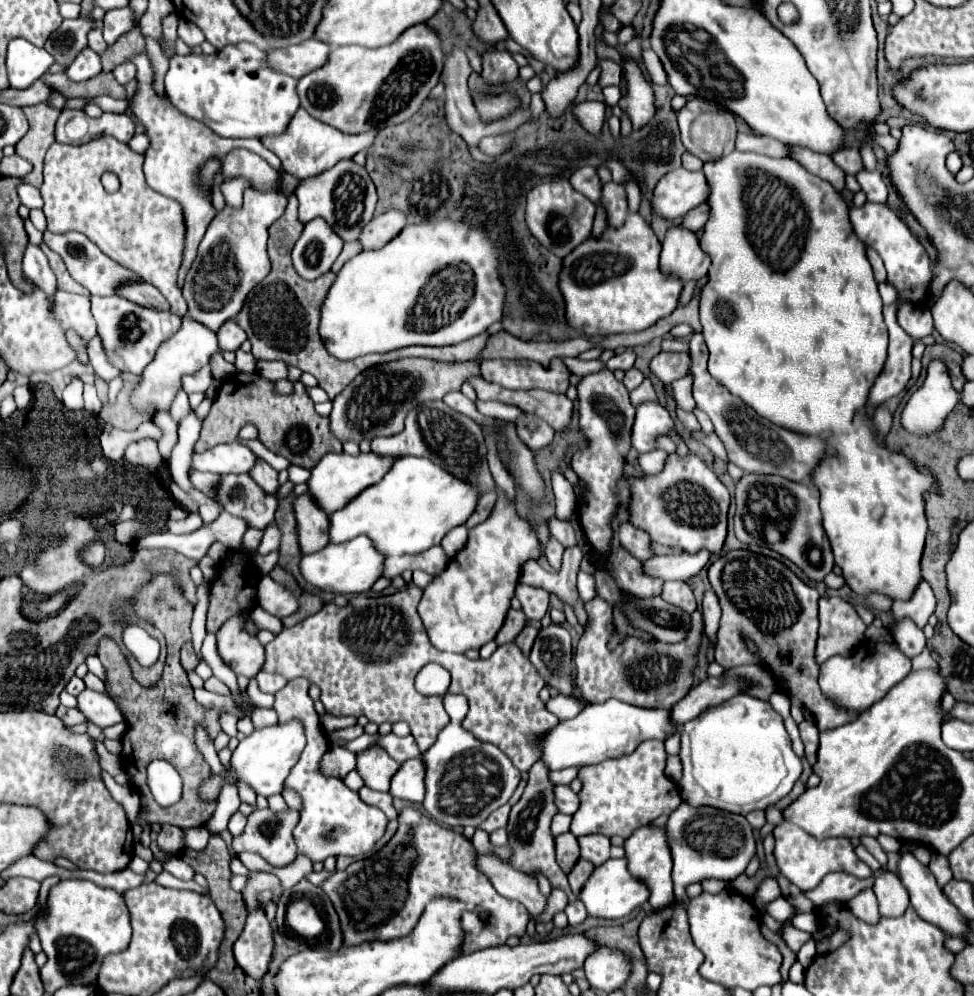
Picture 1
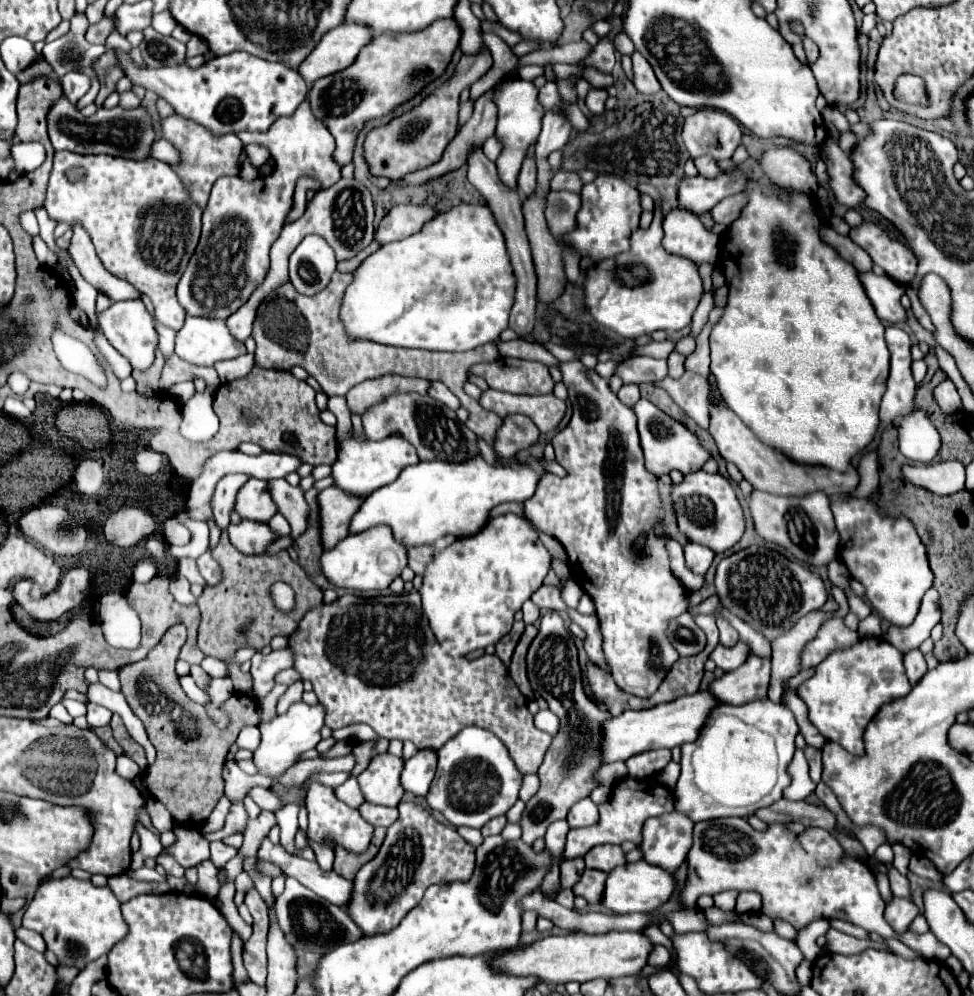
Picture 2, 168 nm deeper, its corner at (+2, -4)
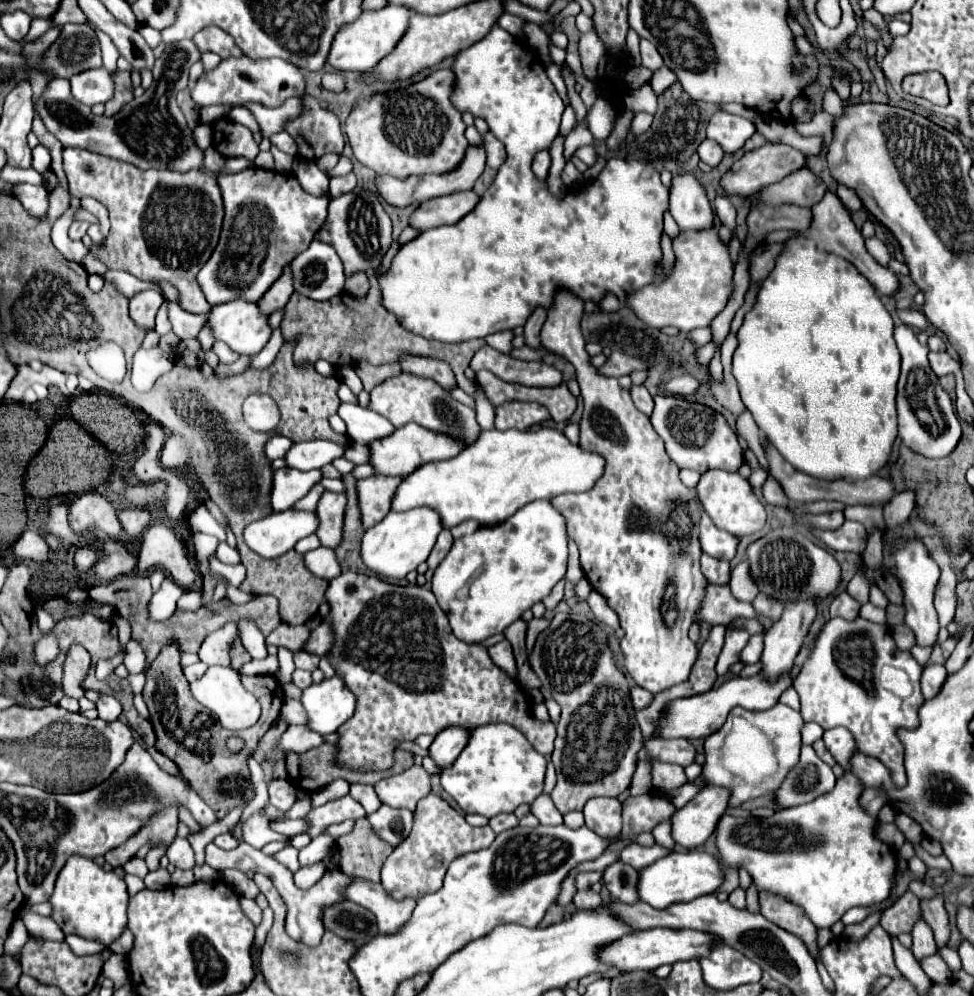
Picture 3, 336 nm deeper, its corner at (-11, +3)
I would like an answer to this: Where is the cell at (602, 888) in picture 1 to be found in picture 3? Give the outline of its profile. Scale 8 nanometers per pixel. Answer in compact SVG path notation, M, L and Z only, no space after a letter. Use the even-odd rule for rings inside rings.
M671 851L669 855L661 857L659 861L643 867L639 871L639 899L649 903L655 909L665 909L671 903L691 901L695 897L713 893L723 883L721 865L713 855L707 855L703 851Z

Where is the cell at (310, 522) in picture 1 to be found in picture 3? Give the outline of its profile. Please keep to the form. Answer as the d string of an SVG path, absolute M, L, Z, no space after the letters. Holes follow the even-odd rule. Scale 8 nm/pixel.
M373 475L357 481L357 499L359 499L363 529L377 525L389 513L389 501L399 481L401 477L383 477L383 475Z

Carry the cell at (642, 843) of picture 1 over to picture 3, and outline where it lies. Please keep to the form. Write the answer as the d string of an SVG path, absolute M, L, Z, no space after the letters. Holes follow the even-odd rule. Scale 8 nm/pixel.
M703 787L695 799L671 815L671 837L685 849L701 847L715 831L717 819L727 809L729 791L723 787Z

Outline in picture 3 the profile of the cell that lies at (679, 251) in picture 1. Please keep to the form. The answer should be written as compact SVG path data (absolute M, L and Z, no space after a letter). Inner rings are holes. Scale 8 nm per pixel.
M693 175L673 177L669 211L681 231L707 231L715 227L715 215L703 185Z

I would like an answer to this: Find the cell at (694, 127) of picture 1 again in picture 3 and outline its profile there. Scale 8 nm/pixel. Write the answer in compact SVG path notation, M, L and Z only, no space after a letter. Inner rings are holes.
M717 111L707 125L707 139L717 141L725 153L739 151L755 133L755 125L739 115Z

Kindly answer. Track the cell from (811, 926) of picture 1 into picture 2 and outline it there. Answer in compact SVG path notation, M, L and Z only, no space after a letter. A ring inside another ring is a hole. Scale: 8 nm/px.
M816 920L814 924L810 924L802 932L798 932L796 942L798 942L800 950L804 952L804 959L814 962L820 956L822 949L817 945L816 938L822 936L822 934L826 934L828 928L830 928L828 920Z

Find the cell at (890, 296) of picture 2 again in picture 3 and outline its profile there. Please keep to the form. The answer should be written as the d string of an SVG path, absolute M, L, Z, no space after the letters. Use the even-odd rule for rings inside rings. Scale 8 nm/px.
M827 191L825 197L823 197L823 201L819 201L811 211L813 211L813 225L811 225L811 229L809 229L807 233L803 233L805 237L811 237L821 249L825 249L825 251L829 251L829 253L835 253L835 255L847 259L849 263L853 263L853 265L857 267L857 271L859 271L861 275L865 275L865 277L875 285L875 289L877 289L881 295L893 297L893 295L899 291L899 287L901 287L899 275L897 275L893 269L879 265L879 263L867 253L867 249L865 249L865 245L863 245L863 235L859 233L859 229L857 229L855 223L851 221L849 211L845 209L845 205L839 201L839 197L837 197L835 193Z

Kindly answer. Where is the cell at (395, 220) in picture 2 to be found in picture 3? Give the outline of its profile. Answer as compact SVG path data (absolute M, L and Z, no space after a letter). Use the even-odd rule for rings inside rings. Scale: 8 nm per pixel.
M459 191L443 197L433 197L429 201L423 201L423 205L419 205L411 213L409 227L413 227L415 231L427 231L431 227L457 223L475 207L477 201L479 195L473 191Z

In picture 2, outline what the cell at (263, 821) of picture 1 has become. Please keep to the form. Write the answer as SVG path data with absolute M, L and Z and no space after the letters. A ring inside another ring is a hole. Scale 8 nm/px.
M268 838L262 842L258 850L258 858L272 862L282 868L288 876L296 878L300 884L310 888L316 896L328 900L334 906L344 908L352 898L352 882L338 876L336 872L322 870L316 862L296 858L288 854L280 844L272 844Z

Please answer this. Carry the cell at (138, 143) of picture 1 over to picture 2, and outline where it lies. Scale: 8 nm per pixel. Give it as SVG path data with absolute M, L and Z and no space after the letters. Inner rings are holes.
M160 138L160 140L154 142L154 146L152 146L152 156L158 158L158 160L162 160L162 162L166 162L166 164L172 164L172 166L180 160L178 150L176 150L170 142L166 142L164 138Z

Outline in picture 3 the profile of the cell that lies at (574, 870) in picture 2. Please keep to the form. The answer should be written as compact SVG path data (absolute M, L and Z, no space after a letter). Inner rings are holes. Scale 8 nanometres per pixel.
M591 871L591 873L579 873L575 883L577 883L577 889L589 889L593 883L601 881L601 873L597 871Z

